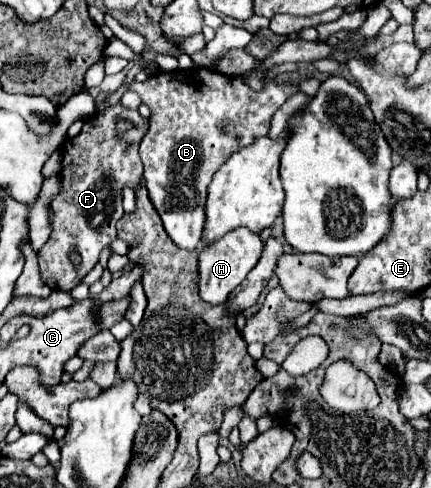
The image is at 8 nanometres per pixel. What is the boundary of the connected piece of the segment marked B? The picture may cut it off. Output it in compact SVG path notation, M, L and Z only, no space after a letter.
M176 69L176 71L170 71L170 73L158 71L158 73L154 73L154 75L148 75L148 79L142 81L142 83L134 81L130 87L132 87L132 89L140 95L140 99L142 99L146 105L150 105L150 109L152 109L152 115L150 115L150 131L146 133L146 137L144 137L142 143L140 143L140 159L142 159L144 169L146 169L146 171L144 171L144 181L146 181L146 189L148 189L150 201L152 201L154 209L158 211L158 215L160 215L160 219L162 219L162 223L164 223L164 229L166 229L166 233L170 235L170 239L172 239L180 249L194 251L194 249L198 249L198 245L200 245L200 241L202 241L202 225L206 223L206 207L204 207L204 205L206 205L206 189L208 189L208 185L210 185L214 173L222 167L222 163L226 163L226 159L228 159L234 151L238 151L238 149L244 147L244 145L250 145L256 137L262 137L262 135L268 133L272 115L282 107L282 103L284 103L288 97L292 97L296 91L300 91L300 89L298 89L298 83L292 81L292 83L282 83L282 85L278 85L274 79L266 77L262 91L254 91L254 89L250 89L250 87L246 85L244 77L226 77L226 75L222 75L222 73L214 71L214 69L188 69L188 71Z

